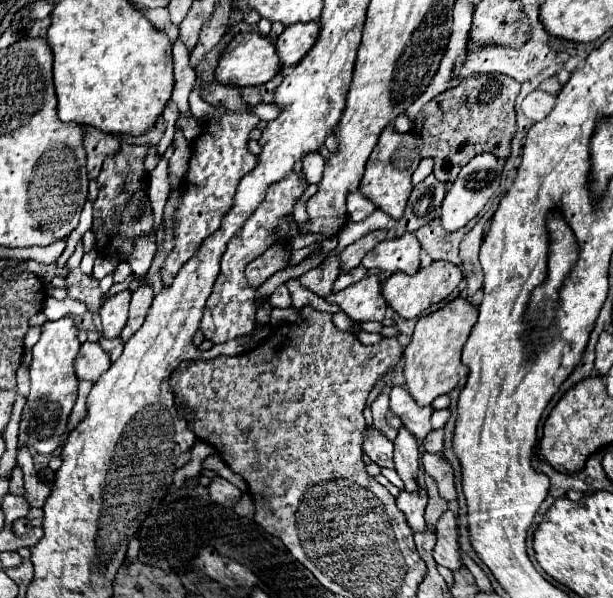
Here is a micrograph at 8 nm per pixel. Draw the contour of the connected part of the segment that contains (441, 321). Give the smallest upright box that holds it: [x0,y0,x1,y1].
[403,296,477,406]

